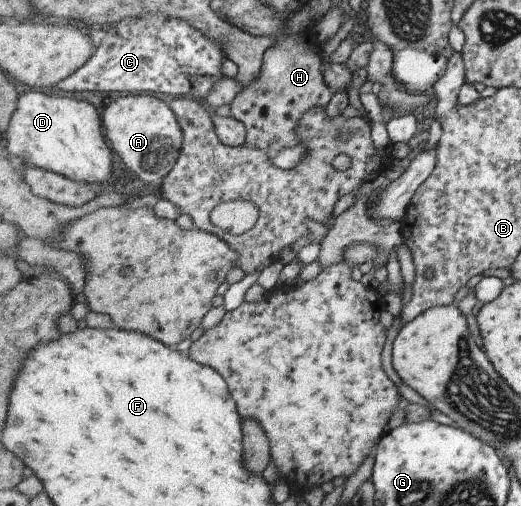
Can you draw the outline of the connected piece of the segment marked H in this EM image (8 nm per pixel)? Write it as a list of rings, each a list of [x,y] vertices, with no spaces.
[[[304,31],[293,37],[276,36],[276,43],[265,55],[259,79],[249,89],[240,91],[231,105],[231,115],[245,125],[247,144],[267,151],[271,157],[283,149],[301,144],[297,135],[299,121],[313,107],[328,109],[332,93],[321,73],[321,57],[311,51]]]

